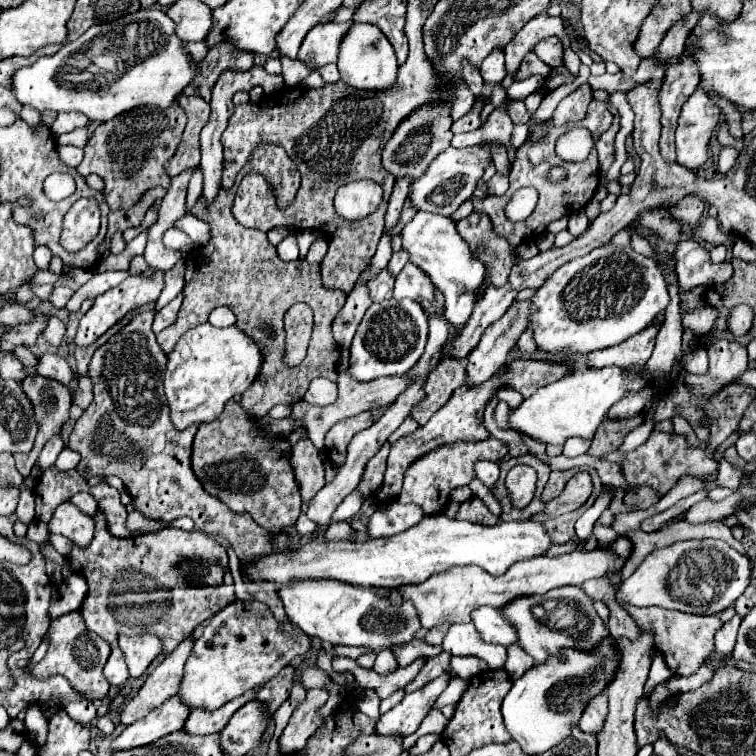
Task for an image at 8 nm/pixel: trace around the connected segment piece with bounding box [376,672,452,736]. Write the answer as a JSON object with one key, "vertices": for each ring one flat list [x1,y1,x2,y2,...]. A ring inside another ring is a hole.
{"vertices":[[444,672,436,680,428,682,424,688,406,694,400,704,396,704,392,710,388,710,386,714,380,716,380,720,376,724,376,732,402,734,402,736,412,734,420,726,422,718,428,714,432,704,436,702,436,698,444,692,450,678,452,678,452,674]]}

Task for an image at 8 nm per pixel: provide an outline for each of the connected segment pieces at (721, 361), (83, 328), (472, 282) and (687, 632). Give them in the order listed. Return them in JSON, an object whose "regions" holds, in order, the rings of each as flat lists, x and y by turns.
{"regions":[[[726,338,716,340,708,348,708,356,710,368,706,376,686,376,686,384,692,388,692,394,706,400,714,396,722,386,734,382,748,368,746,348]],[[154,270,152,276,144,276,144,274,130,276,122,284,118,284,116,288,110,288,108,292,96,296,94,306,80,320,80,326,78,326,78,332,76,332,76,344,80,344,80,346,92,344,100,334,104,334,112,324,116,324,128,312,132,312,132,310,148,304,148,302,158,300,162,288,164,288,164,272,162,270]],[[416,212,416,216,402,228,402,248,408,250,410,262,428,272,436,288,444,294,448,322,454,328,466,324,476,304,476,292,486,280,486,266,472,254,472,250,468,250,466,240,456,230,456,222,440,214]],[[622,604,622,608,634,618,640,632,652,632,654,648,664,656,666,666,676,676,692,676,702,666,704,658,710,656,714,650,714,634,724,624,716,614,714,616,692,616,692,614,656,608,656,606,636,608,632,604]]]}

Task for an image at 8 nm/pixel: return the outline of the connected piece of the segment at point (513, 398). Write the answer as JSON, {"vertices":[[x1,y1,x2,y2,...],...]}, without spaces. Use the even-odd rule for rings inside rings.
{"vertices":[[504,386,504,388,502,388,502,392,498,392,496,396,498,396,500,400,508,402,508,406,510,406,510,408,514,408,516,404,520,404,520,402,524,400,524,398,522,398,522,396,520,396,516,390,512,390,510,386]]}

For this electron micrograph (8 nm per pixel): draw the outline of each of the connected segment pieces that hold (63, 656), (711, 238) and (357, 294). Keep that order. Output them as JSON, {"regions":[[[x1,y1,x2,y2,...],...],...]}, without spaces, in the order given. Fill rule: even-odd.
{"regions":[[[70,612,52,620,46,632,46,640,48,640,48,652,42,662,32,666,32,676,36,676,38,680,46,680,52,674,62,674,70,680,70,684,78,692,86,694,90,700,104,698,108,694,110,684,102,676,102,668,110,656,110,644,100,636,96,636,94,632,88,632,80,612]],[[710,216,701,221,697,228,697,235,712,247,735,241,736,238,732,233,721,232,718,228,718,220]],[[360,280,354,286,354,290,348,294,346,304,342,306,342,310,338,312,332,324,332,334,342,348,350,348,358,324,364,318,364,312,368,310,368,306,372,304,368,298,368,288,362,286,362,282,364,280]]]}

